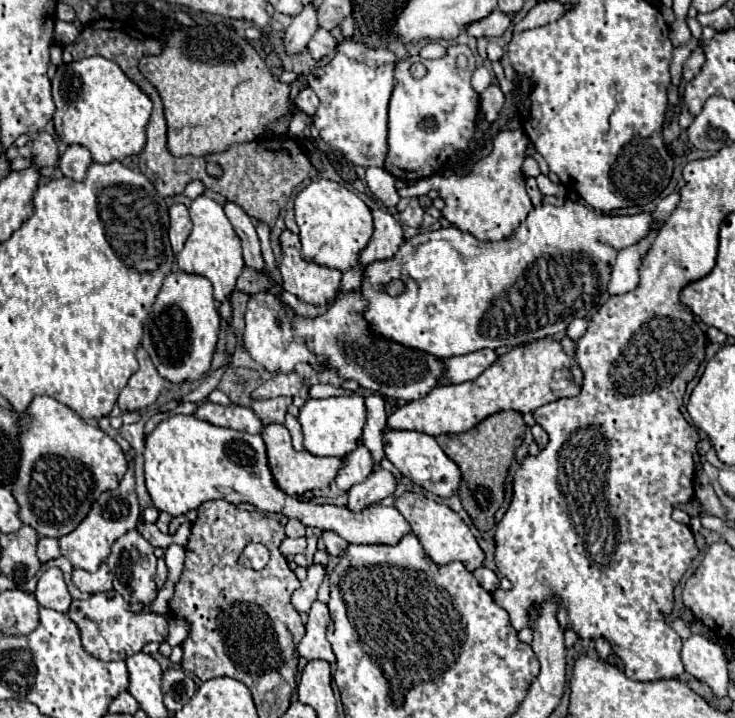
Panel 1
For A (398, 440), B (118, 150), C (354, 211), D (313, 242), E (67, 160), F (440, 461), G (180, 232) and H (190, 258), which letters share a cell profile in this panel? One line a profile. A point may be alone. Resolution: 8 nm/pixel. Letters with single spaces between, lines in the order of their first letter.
A F
B
C D
E
G
H

